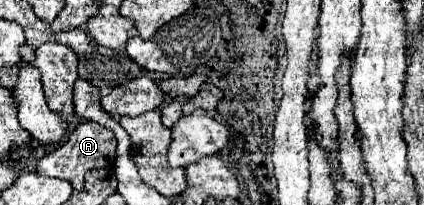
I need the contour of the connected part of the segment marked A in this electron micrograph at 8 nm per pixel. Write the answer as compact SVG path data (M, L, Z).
M84 121L80 123L66 139L66 143L58 145L54 151L50 151L48 155L44 155L38 163L36 163L36 173L38 175L46 175L46 177L58 177L58 179L66 179L74 189L82 189L84 187L84 175L90 169L98 169L98 167L112 167L114 165L114 151L116 151L116 139L114 133L100 127L94 121Z

